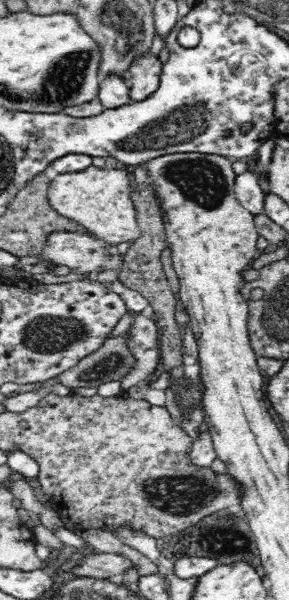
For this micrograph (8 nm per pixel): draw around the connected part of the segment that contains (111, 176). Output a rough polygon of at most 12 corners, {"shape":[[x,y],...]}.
{"shape":[[130,169],[58,174],[48,201],[109,245],[142,233]]}

